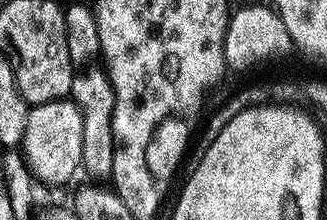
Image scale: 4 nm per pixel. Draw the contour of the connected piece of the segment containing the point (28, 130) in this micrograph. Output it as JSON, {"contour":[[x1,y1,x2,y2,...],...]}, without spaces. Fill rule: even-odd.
{"contour":[[70,99,50,101,28,108,21,153,26,160,32,178,47,185,63,185,83,164,81,155,81,115]]}

